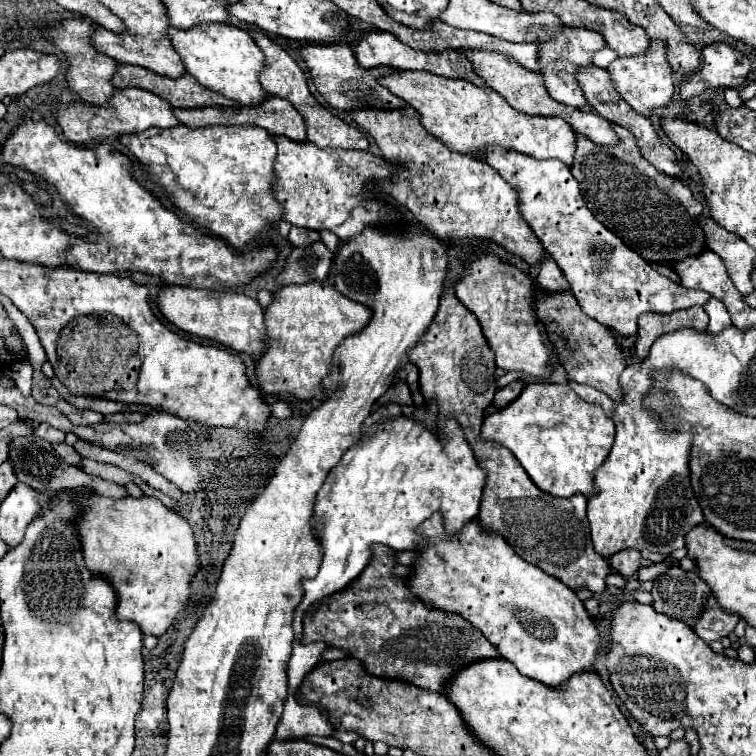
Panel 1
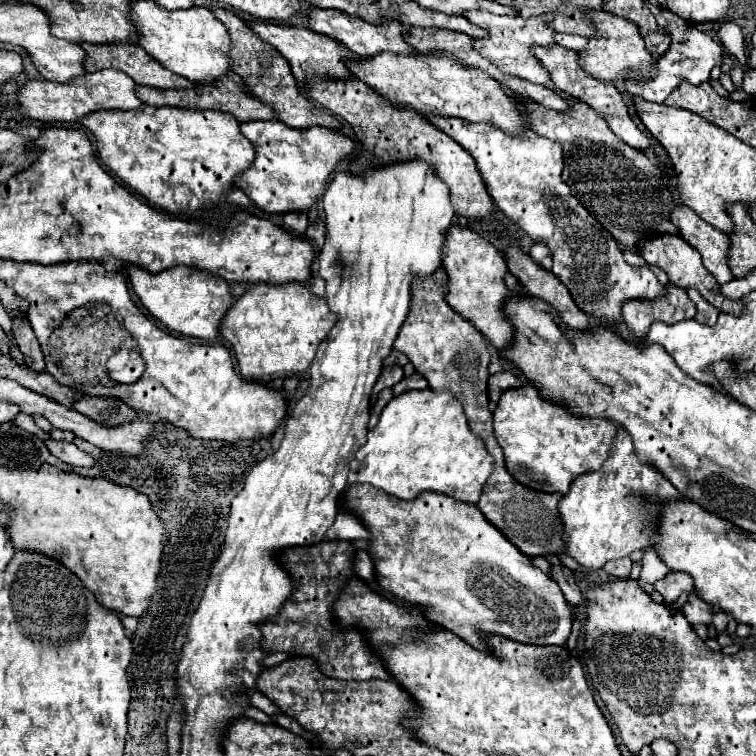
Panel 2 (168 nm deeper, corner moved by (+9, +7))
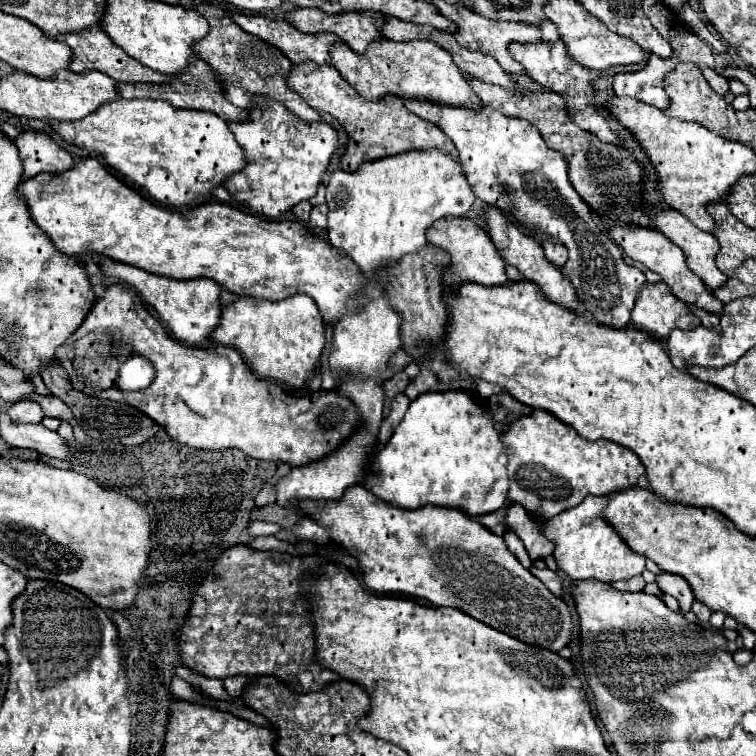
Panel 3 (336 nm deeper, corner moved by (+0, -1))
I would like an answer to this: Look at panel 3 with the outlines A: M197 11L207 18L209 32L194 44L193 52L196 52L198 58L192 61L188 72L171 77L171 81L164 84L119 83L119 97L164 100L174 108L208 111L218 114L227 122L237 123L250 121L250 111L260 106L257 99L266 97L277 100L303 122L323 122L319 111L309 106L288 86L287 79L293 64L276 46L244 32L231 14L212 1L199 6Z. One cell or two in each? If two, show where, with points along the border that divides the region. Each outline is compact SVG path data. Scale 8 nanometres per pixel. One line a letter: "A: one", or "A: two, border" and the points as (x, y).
A: two, border (198, 58), (205, 61), (219, 77), (225, 97), (249, 111)

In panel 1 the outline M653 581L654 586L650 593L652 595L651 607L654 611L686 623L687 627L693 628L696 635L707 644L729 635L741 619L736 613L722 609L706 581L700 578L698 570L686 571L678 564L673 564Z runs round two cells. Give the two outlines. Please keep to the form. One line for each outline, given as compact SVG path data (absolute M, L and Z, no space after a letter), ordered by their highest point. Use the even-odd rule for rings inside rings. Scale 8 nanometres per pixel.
M673 564L653 581L650 593L654 611L695 628L699 616L705 611L706 601L713 596L698 570L686 571L678 564Z
M714 596L708 598L705 611L702 611L699 617L698 624L693 631L707 644L729 635L741 619L736 613L722 609Z

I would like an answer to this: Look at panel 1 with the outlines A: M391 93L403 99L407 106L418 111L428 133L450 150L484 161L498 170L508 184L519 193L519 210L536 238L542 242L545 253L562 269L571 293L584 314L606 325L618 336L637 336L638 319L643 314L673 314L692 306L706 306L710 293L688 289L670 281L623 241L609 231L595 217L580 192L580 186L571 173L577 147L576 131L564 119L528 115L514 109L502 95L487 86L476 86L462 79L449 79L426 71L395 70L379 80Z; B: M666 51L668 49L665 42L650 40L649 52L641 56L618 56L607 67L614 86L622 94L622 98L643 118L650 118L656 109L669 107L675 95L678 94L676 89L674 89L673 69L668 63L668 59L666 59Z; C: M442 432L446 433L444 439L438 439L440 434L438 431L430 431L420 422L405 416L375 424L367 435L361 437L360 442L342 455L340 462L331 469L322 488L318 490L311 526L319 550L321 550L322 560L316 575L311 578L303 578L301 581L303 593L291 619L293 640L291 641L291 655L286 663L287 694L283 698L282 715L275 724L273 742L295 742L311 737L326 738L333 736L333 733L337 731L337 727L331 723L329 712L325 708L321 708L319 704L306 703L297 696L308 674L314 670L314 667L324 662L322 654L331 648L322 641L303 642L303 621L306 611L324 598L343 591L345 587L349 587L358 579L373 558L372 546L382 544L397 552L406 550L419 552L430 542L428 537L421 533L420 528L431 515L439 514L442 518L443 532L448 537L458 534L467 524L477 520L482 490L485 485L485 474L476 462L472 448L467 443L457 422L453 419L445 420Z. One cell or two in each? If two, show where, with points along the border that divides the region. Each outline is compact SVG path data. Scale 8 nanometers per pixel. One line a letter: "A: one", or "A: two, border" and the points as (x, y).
A: two, border (484, 160), (487, 152), (495, 147), (515, 150), (538, 159), (556, 158), (570, 168)
B: one
C: one

